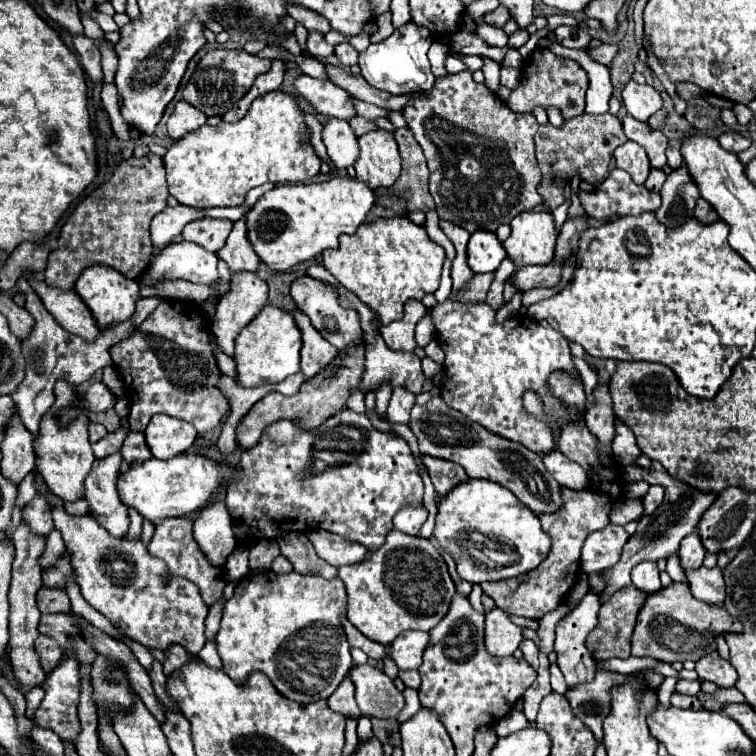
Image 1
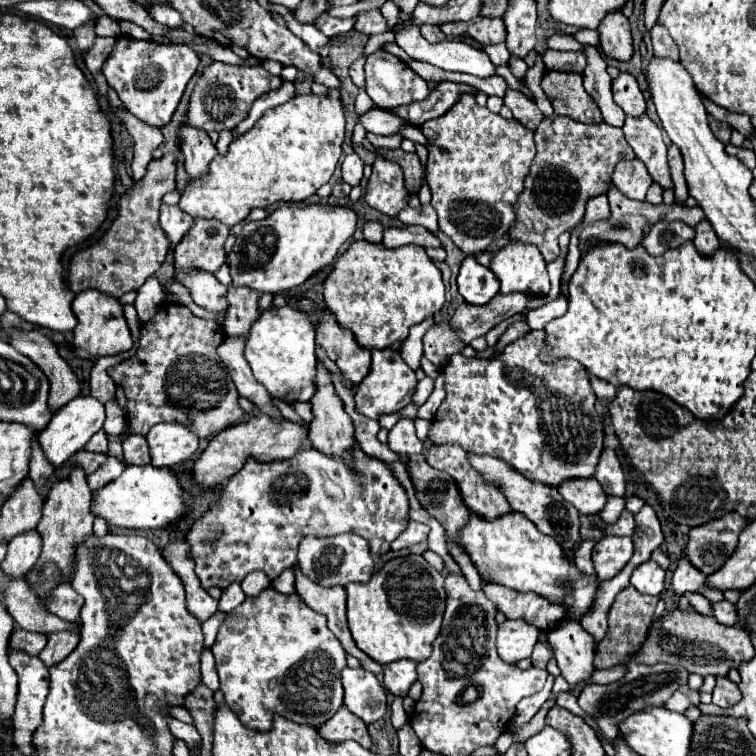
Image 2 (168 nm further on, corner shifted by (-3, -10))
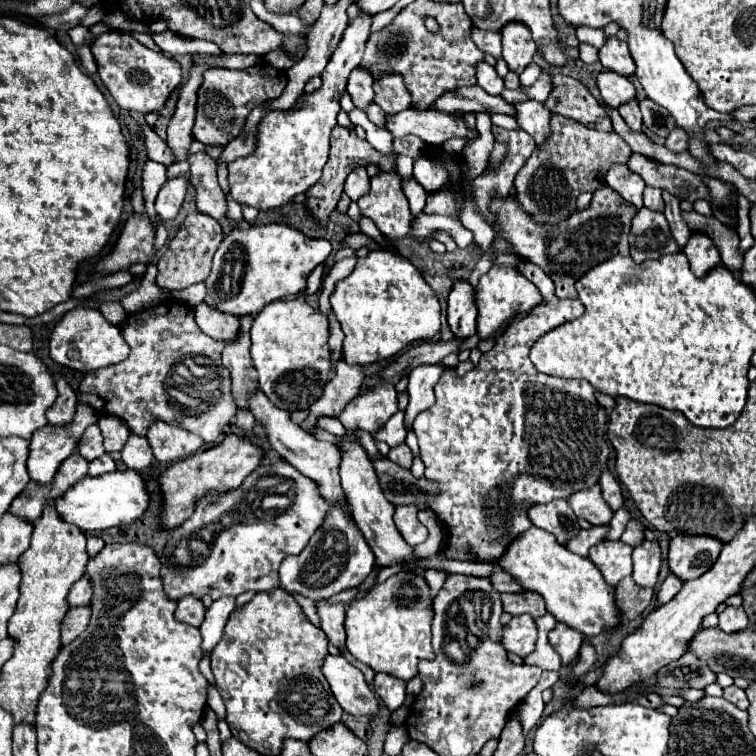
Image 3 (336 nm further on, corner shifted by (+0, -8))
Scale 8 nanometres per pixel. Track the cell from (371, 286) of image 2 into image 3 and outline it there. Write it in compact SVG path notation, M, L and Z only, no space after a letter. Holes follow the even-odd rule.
M376 250L368 252L364 258L358 258L352 274L336 282L334 294L330 296L330 306L344 332L342 352L348 364L370 364L386 360L404 350L408 344L416 340L428 340L440 332L440 302L434 288L426 282L424 272L418 266L390 250Z

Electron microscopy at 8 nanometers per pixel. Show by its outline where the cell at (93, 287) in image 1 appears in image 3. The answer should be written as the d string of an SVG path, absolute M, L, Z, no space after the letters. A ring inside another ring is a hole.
M78 306L70 312L64 314L62 322L54 328L52 338L50 338L50 356L54 362L80 370L80 372L90 372L96 368L104 368L110 364L116 364L120 360L126 360L130 354L130 346L122 338L122 332L118 326L110 324L100 310L96 308L84 308Z

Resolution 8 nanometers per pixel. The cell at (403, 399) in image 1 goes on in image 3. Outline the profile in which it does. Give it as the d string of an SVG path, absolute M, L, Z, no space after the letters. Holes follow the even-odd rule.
M406 442L390 448L388 458L390 458L392 462L396 462L396 464L402 464L402 468L410 468L410 466L412 466L412 450L408 448Z

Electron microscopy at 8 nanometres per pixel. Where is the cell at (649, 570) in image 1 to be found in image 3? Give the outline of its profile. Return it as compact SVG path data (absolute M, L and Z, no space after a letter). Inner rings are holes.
M646 540L644 544L634 548L632 560L634 560L632 580L638 586L654 588L658 580L658 570L660 570L660 546Z

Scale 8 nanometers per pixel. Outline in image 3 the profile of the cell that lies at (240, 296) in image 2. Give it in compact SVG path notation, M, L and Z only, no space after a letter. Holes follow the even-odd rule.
M252 316L240 318L238 336L226 342L222 352L222 364L232 374L232 388L234 398L240 408L246 408L246 384L256 384L256 376L252 376L252 358L250 358L250 326Z

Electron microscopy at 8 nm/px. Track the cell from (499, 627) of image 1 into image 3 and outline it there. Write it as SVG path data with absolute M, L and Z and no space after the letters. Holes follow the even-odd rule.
M530 614L514 616L504 626L504 636L500 644L506 648L506 652L514 652L522 658L526 658L536 644L536 624Z

